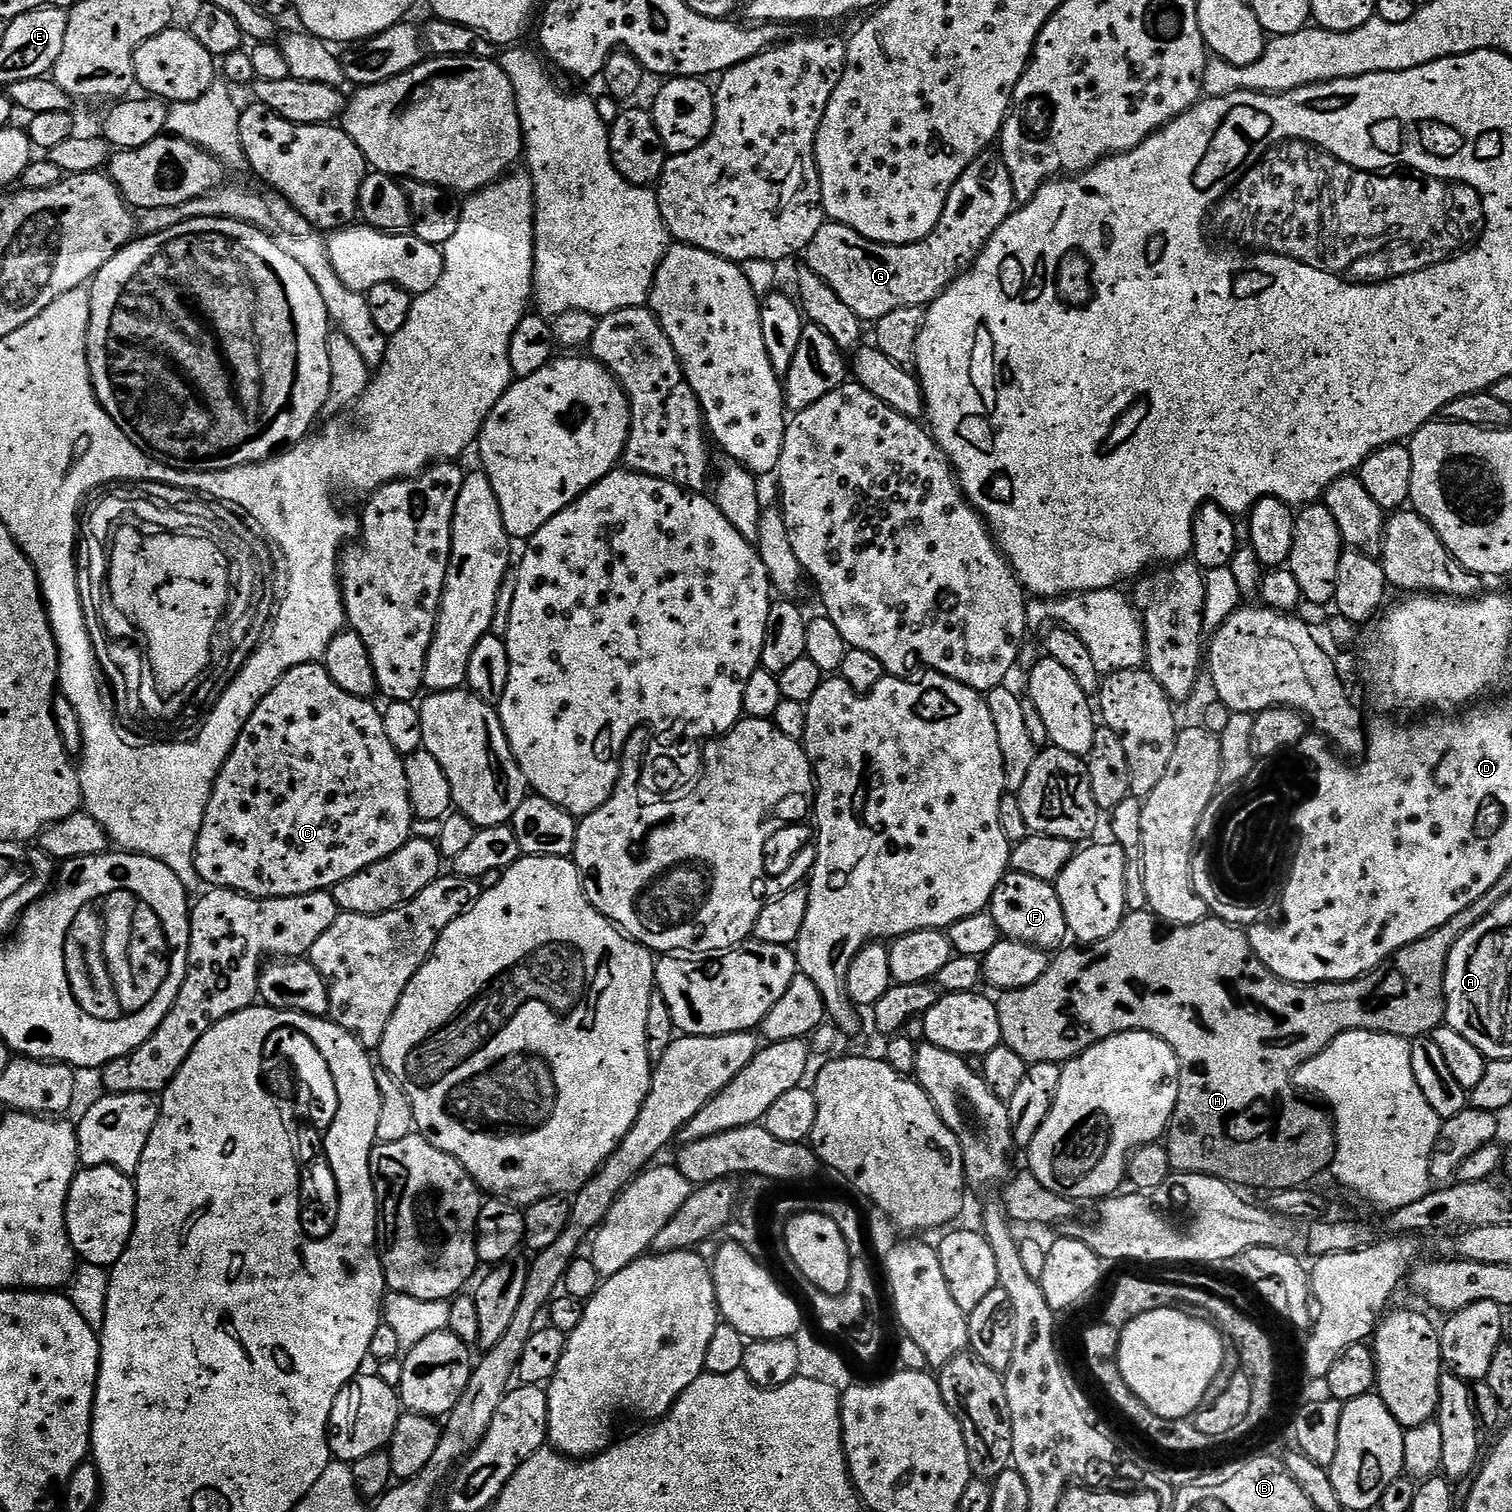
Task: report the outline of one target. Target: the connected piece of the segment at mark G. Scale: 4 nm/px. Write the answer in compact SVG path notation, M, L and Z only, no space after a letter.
M985 150L976 155L970 166L966 166L960 181L950 190L938 226L934 226L934 230L926 238L913 244L879 244L862 238L862 234L858 234L858 230L850 226L825 222L808 244L806 264L828 283L834 294L838 294L838 298L846 302L846 306L850 306L855 316L859 316L864 322L875 322L882 318L882 314L890 314L890 310L919 308L931 304L971 265L994 234L994 230L998 230L1000 223L1013 212L1016 203L1017 198L1010 182L1010 170L1006 170L1003 156L999 151Z

